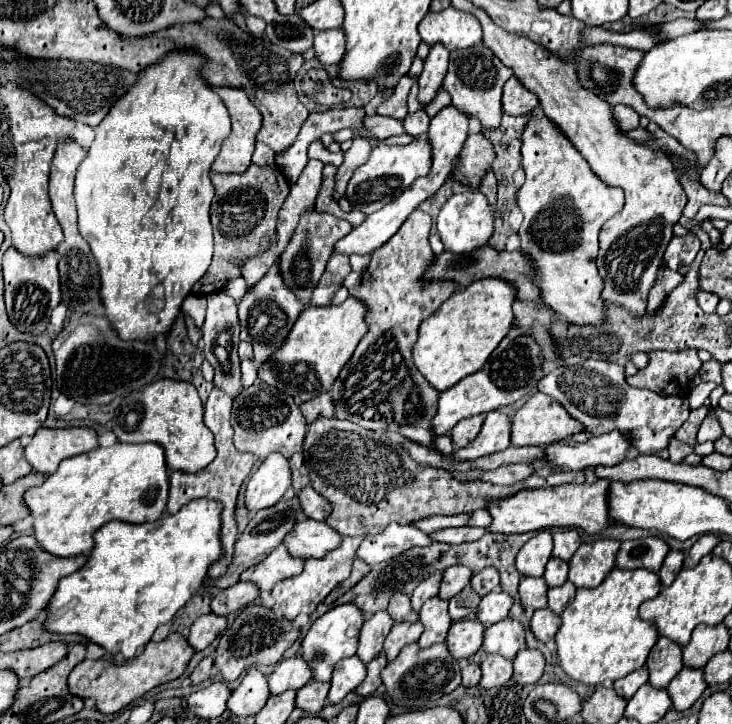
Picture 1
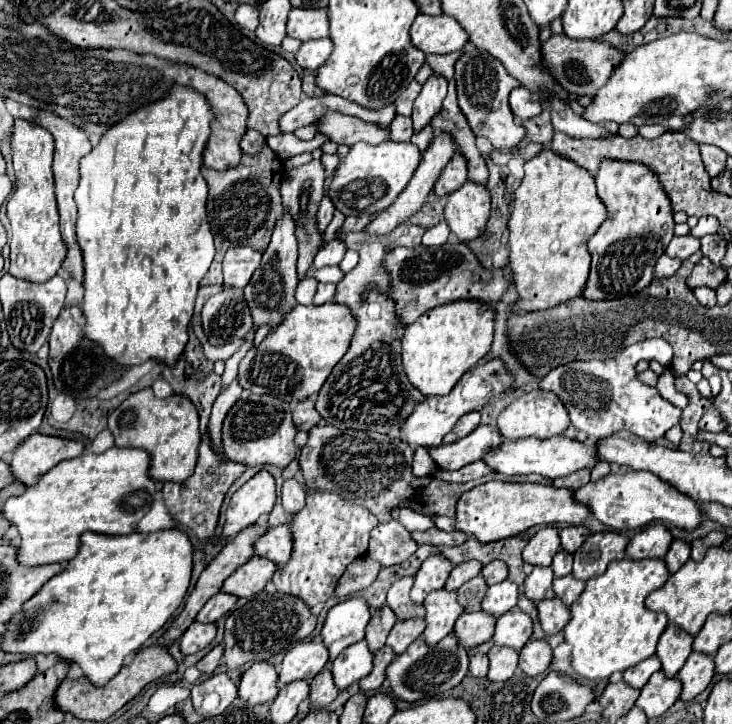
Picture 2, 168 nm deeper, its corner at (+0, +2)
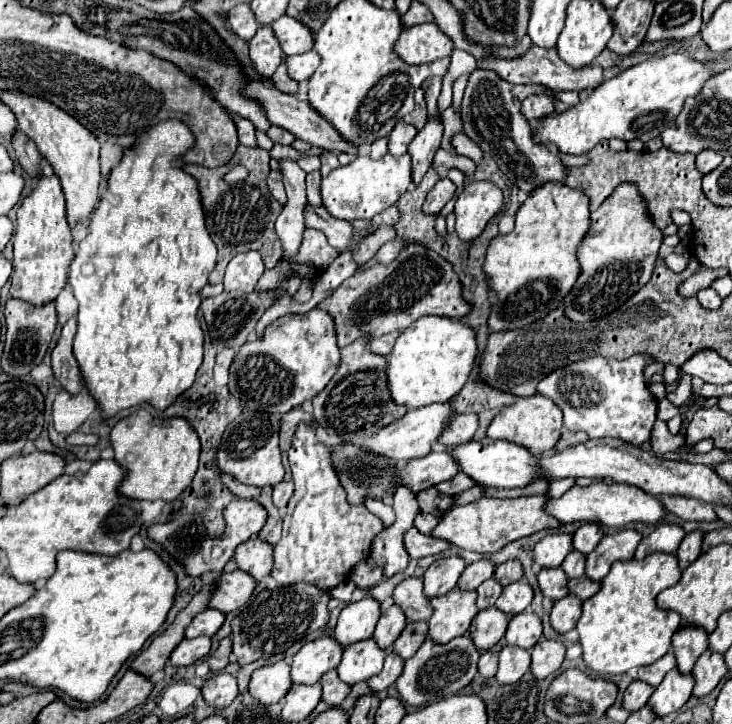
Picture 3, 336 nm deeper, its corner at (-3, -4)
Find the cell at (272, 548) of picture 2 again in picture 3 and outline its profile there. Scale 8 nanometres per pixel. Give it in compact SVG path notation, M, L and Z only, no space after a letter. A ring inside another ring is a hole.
M250 538L234 550L234 562L238 570L254 576L260 582L272 570L272 546L260 538Z

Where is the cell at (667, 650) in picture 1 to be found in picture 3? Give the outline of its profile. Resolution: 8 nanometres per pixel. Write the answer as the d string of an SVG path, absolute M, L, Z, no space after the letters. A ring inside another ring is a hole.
M684 626L672 638L672 650L678 660L678 670L690 674L700 654L708 648L708 632L700 626Z

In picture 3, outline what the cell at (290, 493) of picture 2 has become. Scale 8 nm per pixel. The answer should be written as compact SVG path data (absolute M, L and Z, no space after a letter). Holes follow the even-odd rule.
M278 482L274 488L272 488L272 500L274 500L274 506L284 514L284 508L290 500L290 496L294 494L294 484L292 482Z

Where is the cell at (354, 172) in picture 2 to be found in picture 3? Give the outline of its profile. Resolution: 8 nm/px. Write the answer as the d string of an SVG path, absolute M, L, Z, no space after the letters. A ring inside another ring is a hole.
M386 154L382 160L372 160L370 156L358 156L348 166L340 166L322 178L320 196L322 196L322 206L330 212L330 216L338 220L348 220L348 222L358 218L372 220L374 214L396 204L396 200L410 188L410 184L412 184L412 170L408 154L404 156Z

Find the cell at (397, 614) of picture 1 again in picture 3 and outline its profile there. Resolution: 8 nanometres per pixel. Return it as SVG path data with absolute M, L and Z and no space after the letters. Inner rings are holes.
M406 578L394 590L394 602L404 610L408 622L428 620L432 608L428 598L422 592L422 578Z

